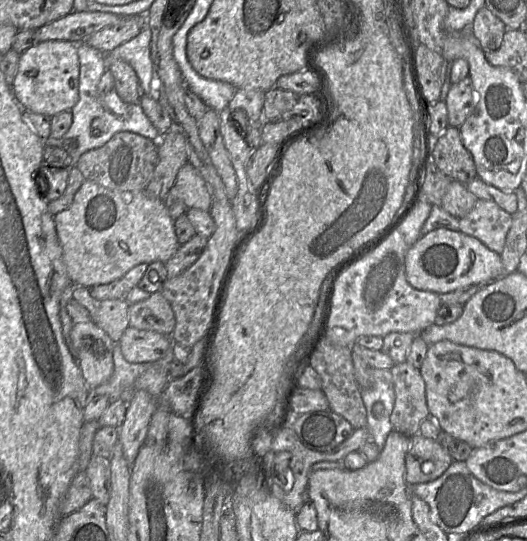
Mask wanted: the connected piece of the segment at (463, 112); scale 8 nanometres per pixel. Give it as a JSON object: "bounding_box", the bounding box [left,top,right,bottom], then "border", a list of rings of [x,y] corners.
{"bounding_box":[445,76,478,128],"border":[[[469,76],[458,83],[451,83],[445,101],[449,126],[460,128],[468,116],[474,111],[477,102],[478,93],[474,89]]]}

